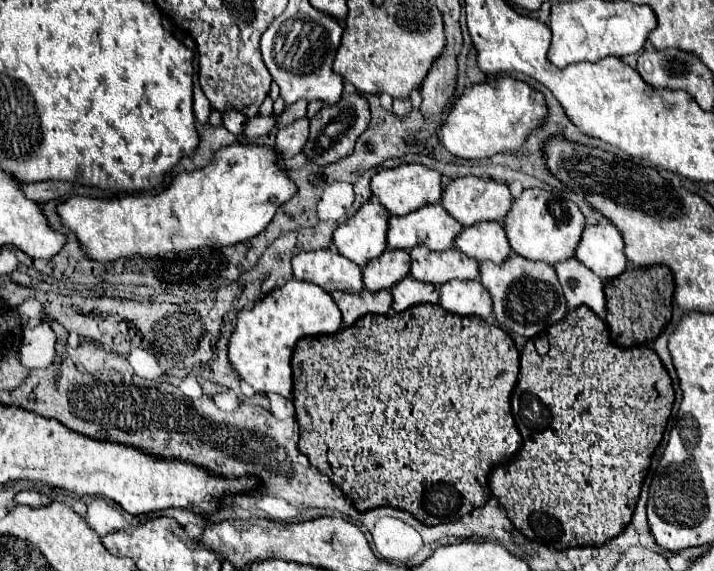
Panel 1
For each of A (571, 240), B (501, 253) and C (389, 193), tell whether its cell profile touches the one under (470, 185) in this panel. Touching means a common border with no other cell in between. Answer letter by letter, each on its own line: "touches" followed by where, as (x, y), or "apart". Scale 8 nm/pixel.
A: touches (507, 210)
B: touches (483, 220)
C: touches (442, 190)

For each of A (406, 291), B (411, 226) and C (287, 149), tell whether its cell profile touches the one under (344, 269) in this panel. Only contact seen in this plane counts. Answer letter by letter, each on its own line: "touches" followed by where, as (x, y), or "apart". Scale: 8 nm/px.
A: apart
B: apart
C: apart

